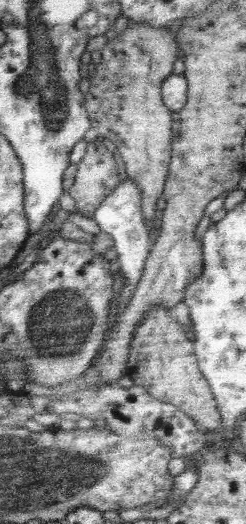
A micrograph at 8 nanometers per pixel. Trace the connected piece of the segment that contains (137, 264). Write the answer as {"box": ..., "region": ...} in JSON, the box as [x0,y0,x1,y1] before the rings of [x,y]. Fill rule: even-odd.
{"box":[92,176,153,323],"region":[[[129,176],[126,180],[122,180],[120,186],[117,186],[112,194],[107,196],[104,202],[96,208],[92,219],[97,222],[101,231],[106,232],[113,239],[115,252],[118,252],[116,260],[119,261],[121,267],[119,273],[124,278],[119,300],[114,302],[113,317],[116,323],[116,318],[129,304],[129,298],[131,298],[131,294],[134,294],[141,276],[143,276],[145,261],[150,253],[153,238],[153,232],[149,232],[142,213],[142,194],[138,184],[133,182]]]}

